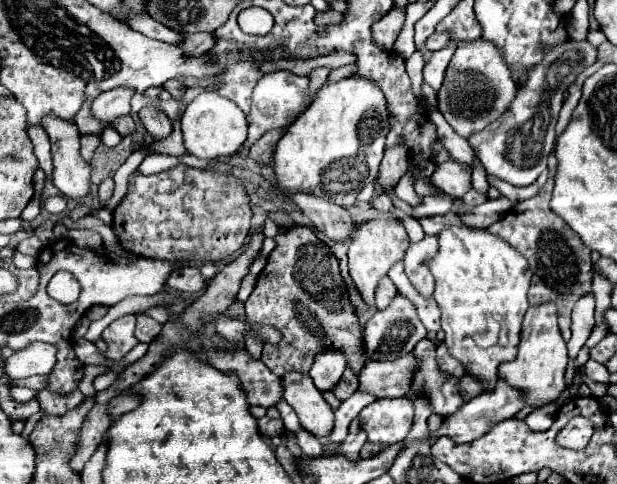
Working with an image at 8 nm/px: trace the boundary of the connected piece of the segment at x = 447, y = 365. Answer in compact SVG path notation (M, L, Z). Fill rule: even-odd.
M444 342L438 344L436 356L438 356L438 364L440 364L440 368L442 368L444 372L450 372L450 376L458 376L458 378L464 376L464 372L466 372L464 366L458 364L458 360L454 360L454 356L450 356L448 346L446 346Z

